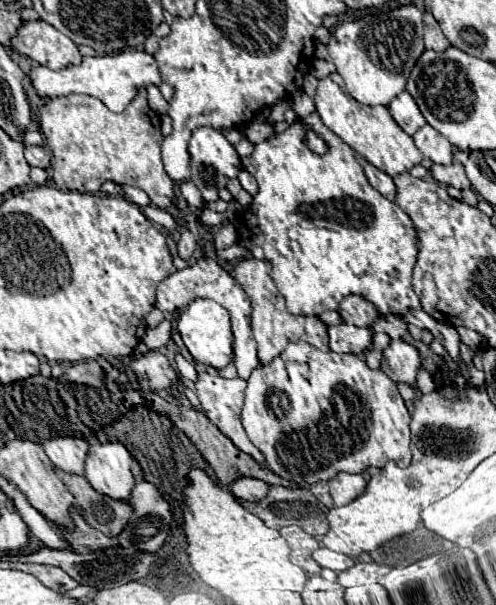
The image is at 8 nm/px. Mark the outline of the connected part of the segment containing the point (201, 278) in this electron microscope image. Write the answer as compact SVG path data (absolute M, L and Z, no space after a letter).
M204 255L204 257L196 259L192 265L178 269L176 273L162 279L158 285L158 291L156 291L156 307L160 311L172 313L176 309L184 309L186 305L190 305L194 299L200 299L200 297L208 297L208 299L220 303L230 313L232 333L234 333L234 363L236 363L238 375L242 379L248 379L252 369L256 369L260 363L256 357L256 341L254 341L252 329L250 329L250 313L252 313L250 299L246 297L246 293L238 285L238 281L234 277L230 277L230 273L226 269L222 269L216 259Z

